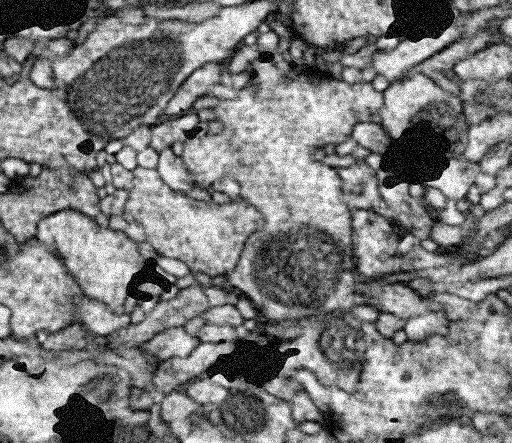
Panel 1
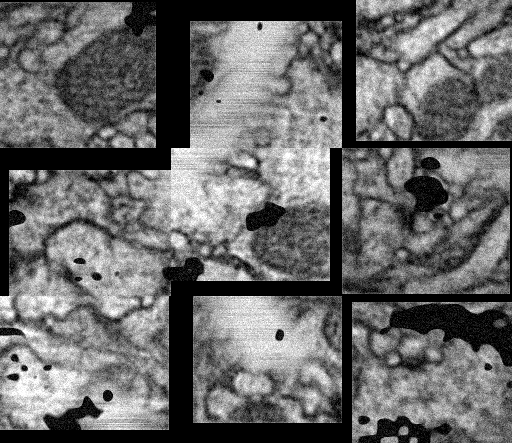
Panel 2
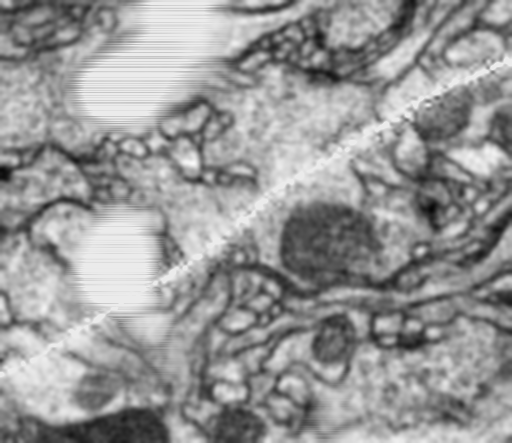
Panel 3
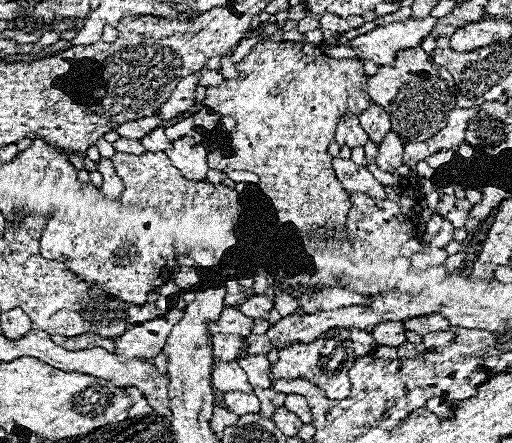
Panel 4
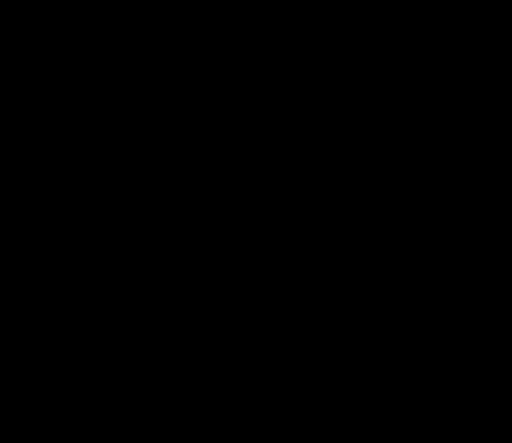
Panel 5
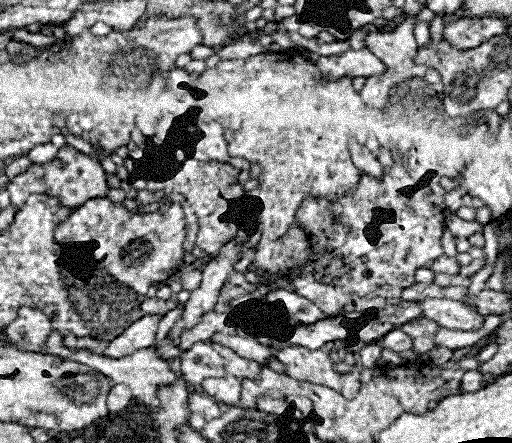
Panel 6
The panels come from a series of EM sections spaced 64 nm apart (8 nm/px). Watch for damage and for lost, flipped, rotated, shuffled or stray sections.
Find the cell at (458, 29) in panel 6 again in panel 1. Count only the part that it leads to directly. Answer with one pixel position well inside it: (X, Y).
(498, 63)

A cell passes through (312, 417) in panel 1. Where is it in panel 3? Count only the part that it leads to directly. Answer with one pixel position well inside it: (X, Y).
(283, 409)

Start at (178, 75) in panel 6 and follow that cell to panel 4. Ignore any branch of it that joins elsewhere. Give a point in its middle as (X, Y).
(207, 79)

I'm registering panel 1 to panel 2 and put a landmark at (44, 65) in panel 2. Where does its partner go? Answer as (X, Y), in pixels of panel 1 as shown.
(56, 81)

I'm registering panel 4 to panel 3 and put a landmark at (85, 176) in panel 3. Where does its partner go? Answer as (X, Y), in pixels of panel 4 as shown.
(77, 173)

